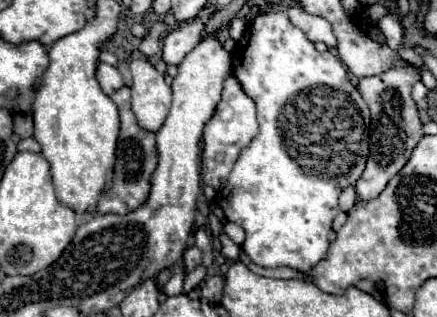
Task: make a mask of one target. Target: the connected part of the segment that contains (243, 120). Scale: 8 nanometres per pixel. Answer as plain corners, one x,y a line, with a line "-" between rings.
228,76
224,80
224,90
222,90
222,100
216,108
216,114
204,128
204,152
202,152
202,180
204,184
212,186
214,190
220,190
228,174
232,172
232,166
240,154
242,148
250,144
250,140
258,132
258,122
256,122
256,102
240,88
240,82
236,76

